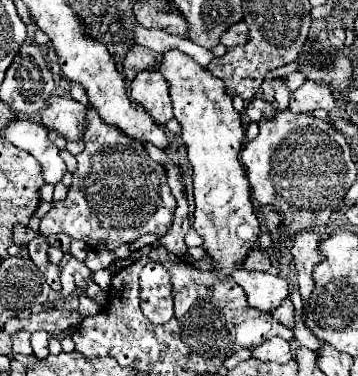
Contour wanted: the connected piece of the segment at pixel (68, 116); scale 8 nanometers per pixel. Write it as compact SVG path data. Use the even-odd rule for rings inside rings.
M70 97L54 99L42 113L44 127L56 131L66 141L78 141L86 129L88 105L82 105Z

